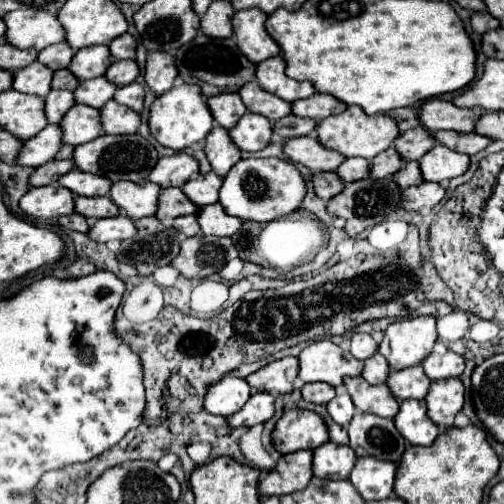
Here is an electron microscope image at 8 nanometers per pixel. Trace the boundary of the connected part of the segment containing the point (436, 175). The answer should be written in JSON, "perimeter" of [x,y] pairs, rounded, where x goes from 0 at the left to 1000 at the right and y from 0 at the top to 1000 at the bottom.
{"perimeter":[[[861,288],[833,319],[833,343],[841,359],[877,363],[917,347],[929,335],[933,312],[909,300],[897,300],[877,288]]]}

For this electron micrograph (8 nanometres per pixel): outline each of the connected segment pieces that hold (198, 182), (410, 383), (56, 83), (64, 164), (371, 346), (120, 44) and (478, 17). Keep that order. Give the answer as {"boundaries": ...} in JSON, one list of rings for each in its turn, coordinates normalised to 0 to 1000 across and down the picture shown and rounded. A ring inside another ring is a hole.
{"boundaries":[[[[417,339],[409,347],[377,351],[377,359],[365,363],[361,379],[389,411],[405,411],[405,407],[433,399],[437,371],[440,371],[440,351],[433,351],[425,339]]],[[[825,724],[825,728],[778,736],[766,760],[778,784],[790,796],[802,796],[802,792],[841,792],[857,756],[845,748],[841,732]]],[[[115,137],[115,141],[107,141],[99,173],[103,177],[131,177],[135,173],[135,181],[147,181],[155,173],[155,165],[159,161],[135,137]]],[[[107,315],[107,319],[95,319],[91,327],[67,335],[67,343],[63,343],[60,355],[56,355],[56,367],[60,367],[60,371],[83,371],[83,367],[91,367],[91,363],[115,359],[119,347],[127,347],[127,343],[135,343],[135,339],[143,339],[143,335],[147,335],[143,319],[111,319],[111,315]]],[[[702,661],[698,681],[694,681],[694,700],[706,712],[722,716],[722,712],[738,708],[746,696],[750,696],[750,681],[734,665],[726,665],[726,661]]],[[[246,65],[242,73],[230,73],[218,81],[218,105],[226,117],[266,117],[270,113],[270,81],[258,65]]],[[[948,22],[948,26],[937,26],[937,34],[933,34],[933,50],[937,50],[937,62],[940,65],[964,65],[964,62],[972,62],[972,58],[984,58],[992,46],[988,46],[988,38],[980,38],[972,26],[964,26],[964,22]]]]}

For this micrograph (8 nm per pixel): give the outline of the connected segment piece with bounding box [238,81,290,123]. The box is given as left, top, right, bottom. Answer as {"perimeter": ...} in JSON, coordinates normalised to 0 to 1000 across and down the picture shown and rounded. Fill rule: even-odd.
{"perimeter":[[[496,161],[496,169],[484,169],[480,181],[472,181],[472,188],[480,192],[492,220],[524,228],[540,244],[552,240],[556,232],[575,228],[575,208],[567,200],[560,200],[556,192],[544,192],[544,188],[528,185],[524,177],[516,177],[508,169],[508,161]]]}

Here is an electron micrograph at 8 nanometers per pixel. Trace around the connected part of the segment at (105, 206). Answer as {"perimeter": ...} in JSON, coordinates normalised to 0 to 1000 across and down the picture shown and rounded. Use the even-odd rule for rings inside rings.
{"perimeter":[[[151,391],[147,419],[167,427],[171,435],[202,435],[202,431],[230,431],[238,415],[218,399],[218,391]]]}

